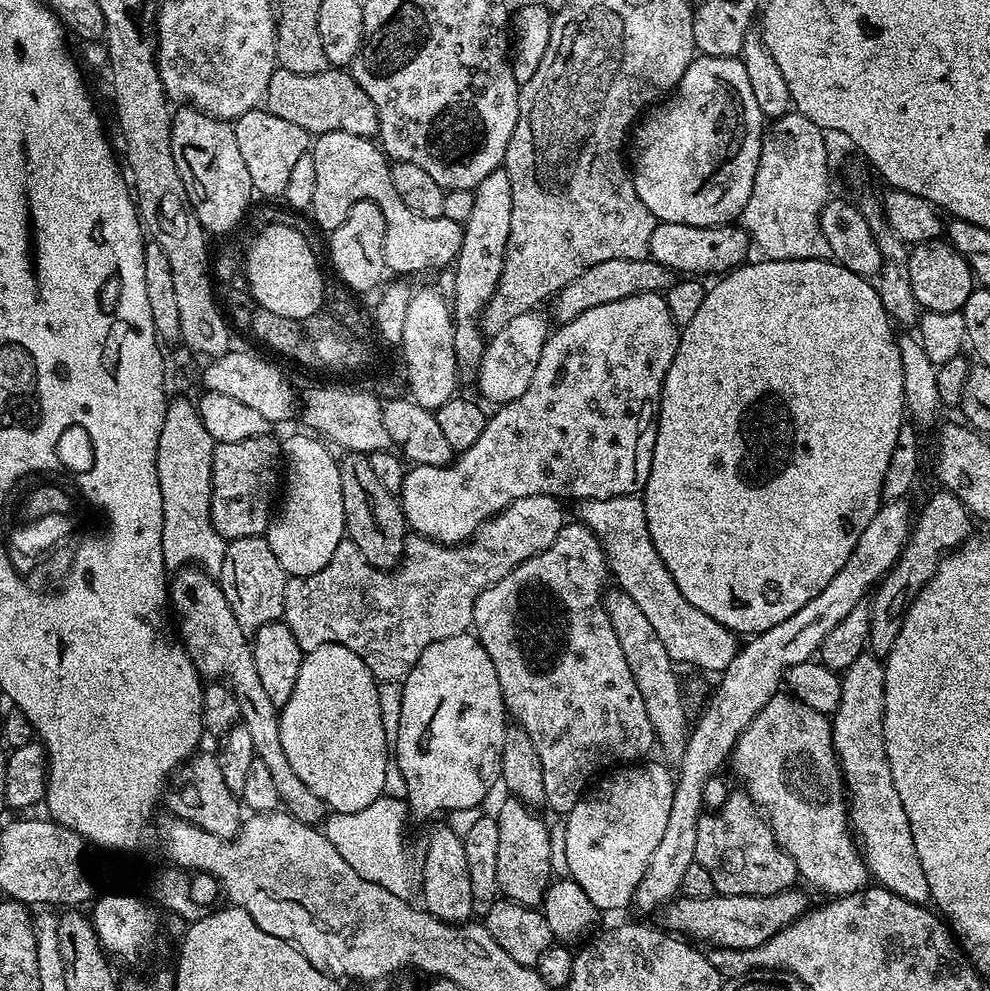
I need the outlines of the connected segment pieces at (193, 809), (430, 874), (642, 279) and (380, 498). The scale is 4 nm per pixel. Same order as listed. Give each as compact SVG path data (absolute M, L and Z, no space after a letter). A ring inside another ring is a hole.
M205 750L197 751L188 757L175 772L172 773L166 784L166 791L162 800L171 815L197 824L202 830L214 834L223 840L231 840L240 830L242 823L242 804L237 793L226 786L222 778L222 766L215 755L212 756Z
M447 826L436 828L424 848L424 865L418 868L418 892L424 895L423 911L447 924L462 924L473 919L474 901L470 890L470 866L466 866L464 838Z
M610 258L610 262L598 262L598 266L590 266L574 282L570 282L561 292L556 293L552 304L551 319L557 325L578 318L578 314L586 314L586 310L594 310L594 306L606 306L606 302L618 302L622 298L630 298L647 292L663 293L670 284L669 269L663 268L651 258L635 260L634 258Z
M348 452L339 457L338 463L342 478L342 510L347 539L352 540L358 550L362 550L370 566L385 570L395 568L404 557L406 539L406 521L399 499L388 492L382 482L378 482L365 453Z

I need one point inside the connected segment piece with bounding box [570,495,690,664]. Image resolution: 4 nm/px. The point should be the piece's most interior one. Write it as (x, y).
(620, 523)

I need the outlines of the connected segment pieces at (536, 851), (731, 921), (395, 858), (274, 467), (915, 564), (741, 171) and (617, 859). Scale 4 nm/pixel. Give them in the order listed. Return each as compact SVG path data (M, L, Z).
M508 798L500 812L495 813L498 822L498 886L503 899L526 908L536 908L554 880L550 862L549 825L532 812L535 811L529 805Z
M793 886L769 896L721 896L715 894L705 900L685 897L673 899L663 911L665 927L673 933L691 938L693 941L705 940L708 946L718 948L753 948L762 946L778 930L790 926L798 917L809 911L810 903Z
M382 795L362 810L332 812L325 819L322 831L334 846L334 850L338 850L338 854L346 858L346 863L354 869L354 874L358 874L366 882L374 882L377 888L390 890L390 894L408 898L411 897L411 892L414 892L414 872L413 869L412 872L408 869L408 848L404 845L404 827L408 820L410 821L410 808L405 801Z
M272 434L248 437L240 442L220 442L213 447L210 518L214 530L218 530L225 542L267 533L282 488L284 468L284 450L281 441L274 437Z
M939 490L924 504L924 509L919 509L918 515L915 517L914 523L910 528L908 543L904 545L902 554L898 558L898 562L892 568L891 572L876 585L870 596L870 634L868 635L868 648L871 655L887 658L890 650L894 646L894 638L898 638L898 630L902 630L902 622L904 616L908 612L908 607L914 602L914 598L926 586L926 582L936 573L938 566L943 562L944 557L949 552L956 551L965 540L973 535L974 517L969 512L968 507L961 502L953 492L947 490Z
M697 55L671 95L649 107L635 125L630 140L631 151L632 148L636 151L636 157L630 160L634 190L638 190L638 198L642 198L646 210L650 210L657 221L666 224L682 222L686 226L703 228L731 224L743 217L750 198L754 174L758 170L760 141L765 131L766 118L762 110L758 110L743 60L734 56Z
M632 762L601 775L580 797L574 810L566 813L568 876L585 892L593 909L601 908L604 912L612 912L615 908L629 907L632 904L638 882L642 882L642 874L646 874L646 866L650 866L650 854L654 854L666 830L676 789L674 772L664 762L648 763Z

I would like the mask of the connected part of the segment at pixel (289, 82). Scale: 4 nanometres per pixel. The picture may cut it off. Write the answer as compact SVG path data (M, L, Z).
M278 66L270 74L262 104L270 114L278 114L278 118L286 118L310 134L341 132L372 138L379 130L378 113L369 95L358 86L351 71L342 68L329 66L318 74L294 74Z

